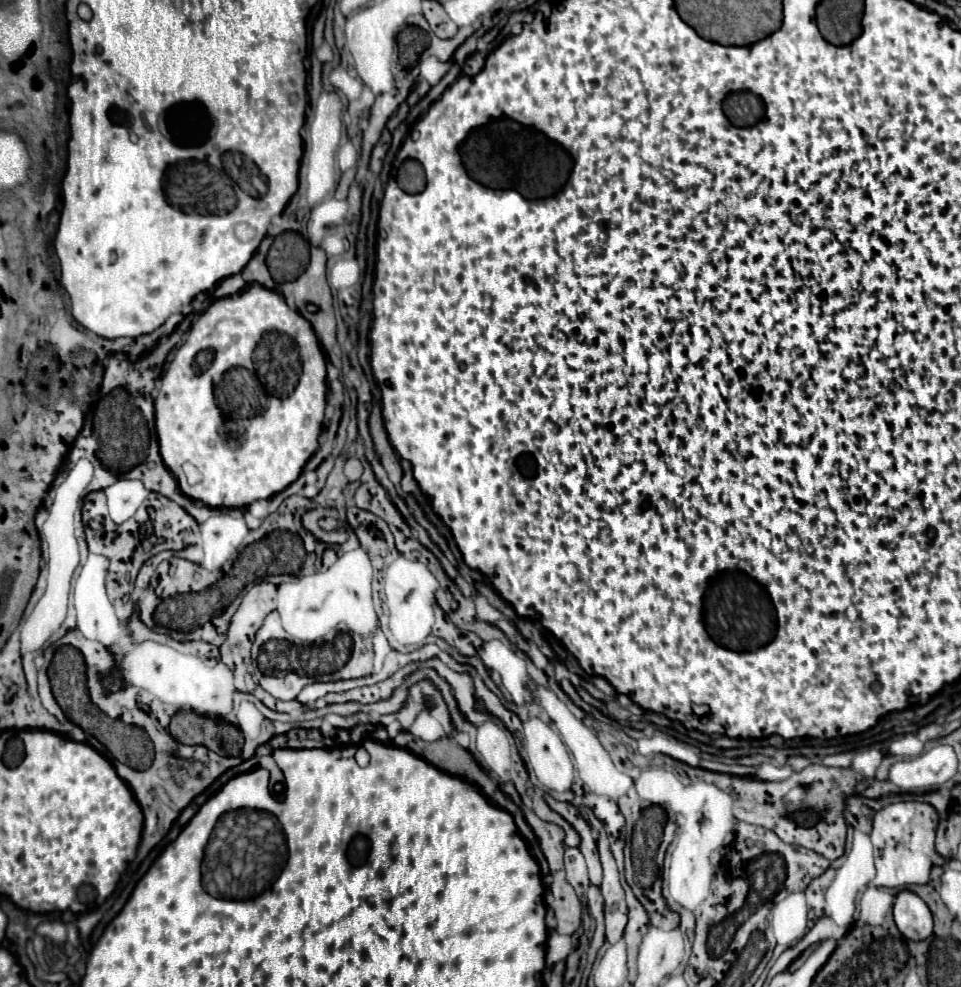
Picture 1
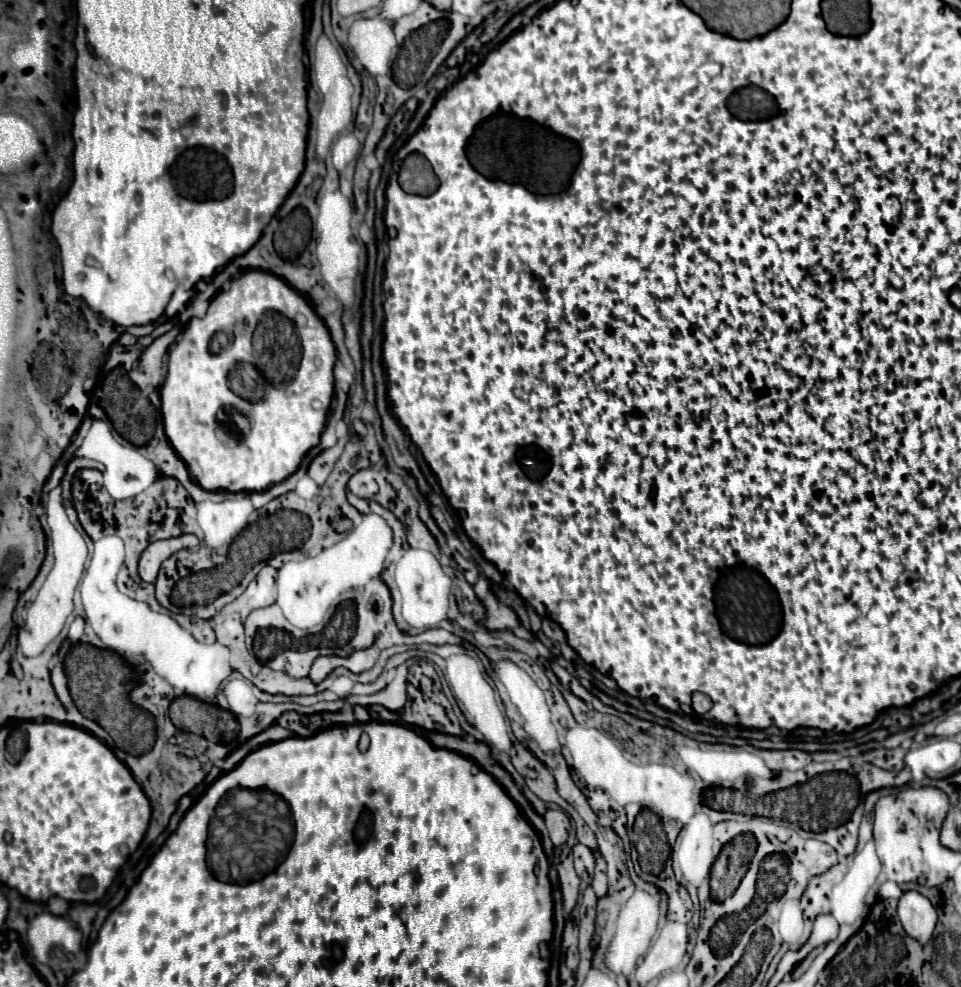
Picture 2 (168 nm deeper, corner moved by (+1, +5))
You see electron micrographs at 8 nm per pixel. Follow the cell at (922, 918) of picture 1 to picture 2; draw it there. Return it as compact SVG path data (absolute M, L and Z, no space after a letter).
M904 892L898 902L898 918L908 936L916 938L920 944L926 944L934 932L938 914L930 900L920 892Z

